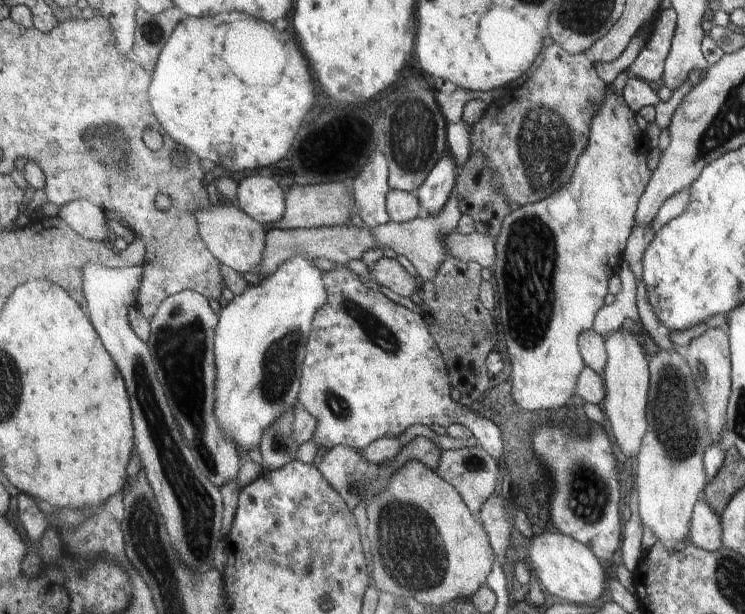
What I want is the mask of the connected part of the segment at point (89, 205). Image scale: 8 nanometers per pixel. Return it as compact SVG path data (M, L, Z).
M87 199L58 207L57 216L92 241L107 240L111 231L105 220L105 210Z

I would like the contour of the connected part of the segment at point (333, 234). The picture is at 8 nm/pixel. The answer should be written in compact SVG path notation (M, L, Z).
M453 192L446 207L439 215L423 215L415 220L398 223L389 221L384 225L375 227L352 227L339 225L336 227L319 227L312 229L271 229L267 231L267 245L264 250L263 260L258 266L257 273L271 276L286 261L297 253L307 253L313 258L327 258L339 265L345 266L351 260L361 260L363 252L379 248L391 248L400 255L406 256L419 271L425 282L433 280L440 264L446 260L446 246L444 236L451 231L457 231L462 219L457 193Z

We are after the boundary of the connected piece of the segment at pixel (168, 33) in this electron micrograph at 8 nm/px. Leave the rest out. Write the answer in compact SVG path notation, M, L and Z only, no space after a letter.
M139 7L136 12L137 30L134 42L135 60L143 65L149 74L156 71L161 51L172 38L184 15L175 9L153 15Z

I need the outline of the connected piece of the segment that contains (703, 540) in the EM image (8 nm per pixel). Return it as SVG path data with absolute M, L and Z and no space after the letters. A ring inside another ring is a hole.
M703 498L697 499L690 516L687 542L713 552L722 547L721 531L719 517L713 514Z

